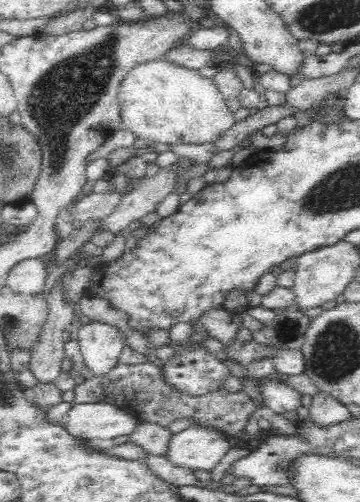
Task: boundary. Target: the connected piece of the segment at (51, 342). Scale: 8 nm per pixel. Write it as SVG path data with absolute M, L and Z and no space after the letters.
M55 285L48 291L47 302L47 318L31 349L29 361L29 368L39 383L50 383L58 377L66 347L62 333L75 317L72 305L64 300L64 294L58 286Z

